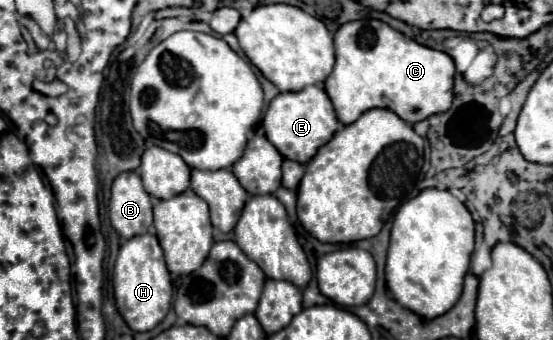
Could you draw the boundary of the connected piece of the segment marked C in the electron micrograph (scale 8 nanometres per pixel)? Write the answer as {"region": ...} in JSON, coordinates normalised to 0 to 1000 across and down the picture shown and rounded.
{"region":[[[691,59],[626,65],[604,100],[608,185],[586,241],[608,341],[618,365],[637,365],[673,318],[702,318],[731,359],[752,365],[817,312],[821,182],[810,159],[770,141],[731,106]]]}

